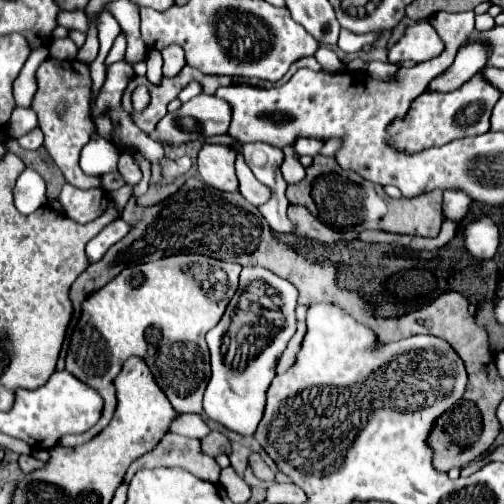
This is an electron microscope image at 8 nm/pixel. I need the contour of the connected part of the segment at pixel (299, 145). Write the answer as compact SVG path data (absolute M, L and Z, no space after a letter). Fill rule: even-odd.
M301 138L294 144L294 149L299 156L309 155L314 157L320 153L323 145L324 143L319 140Z

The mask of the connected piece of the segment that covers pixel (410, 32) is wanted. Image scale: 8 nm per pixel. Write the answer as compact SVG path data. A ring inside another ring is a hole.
M420 20L404 30L404 36L388 50L388 62L426 62L438 56L444 48L438 32L432 28L428 20Z

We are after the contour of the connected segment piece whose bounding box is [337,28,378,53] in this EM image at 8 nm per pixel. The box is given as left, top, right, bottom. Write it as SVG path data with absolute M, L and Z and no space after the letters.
M341 28L337 45L340 50L344 50L346 53L354 53L362 50L362 46L366 46L366 44L372 44L376 38L378 38L378 34L358 36L358 34L352 34L352 32Z

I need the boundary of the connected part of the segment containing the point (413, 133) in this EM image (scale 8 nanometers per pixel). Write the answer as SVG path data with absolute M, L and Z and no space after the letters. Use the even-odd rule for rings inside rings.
M480 76L470 78L464 86L460 86L454 92L426 92L420 94L408 112L404 120L396 120L390 126L392 134L392 144L398 150L404 152L416 152L432 146L444 146L456 138L466 138L466 136L478 136L482 132L490 130L490 112L500 98L500 92L484 82ZM484 128L484 130L482 130Z

